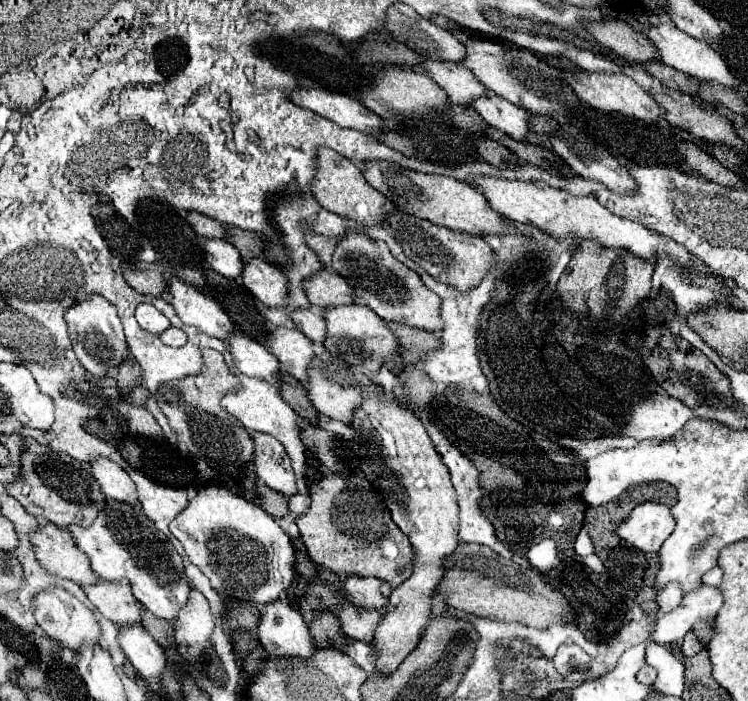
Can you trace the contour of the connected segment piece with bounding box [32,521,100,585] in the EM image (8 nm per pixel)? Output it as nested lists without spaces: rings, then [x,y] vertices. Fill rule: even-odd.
[[[40,521],[38,531],[32,535],[32,543],[36,547],[40,565],[48,573],[60,579],[70,579],[78,585],[96,585],[100,581],[90,567],[88,555],[78,549],[66,529],[60,529],[48,521]]]

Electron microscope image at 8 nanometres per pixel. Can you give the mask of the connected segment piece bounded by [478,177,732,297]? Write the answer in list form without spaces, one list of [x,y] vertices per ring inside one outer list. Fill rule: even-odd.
[[[492,177],[480,179],[478,185],[480,185],[484,197],[488,199],[490,207],[494,207],[494,211],[502,213],[504,217],[508,217],[516,223],[538,227],[544,233],[548,233],[560,241],[572,239],[574,247],[580,245],[584,239],[592,239],[592,241],[598,241],[604,249],[624,249],[644,261],[656,259],[656,265],[660,263],[662,257],[668,257],[672,265],[682,269],[682,277],[686,283],[692,283],[698,287],[708,287],[712,291],[720,291],[724,297],[732,295],[732,289],[726,285],[724,277],[720,273],[706,271],[704,261],[698,259],[696,255],[692,255],[686,247],[672,241],[670,237],[658,235],[656,231],[650,231],[634,221],[612,215],[594,197],[574,197],[566,191],[552,189],[546,183],[522,183],[522,181],[506,181],[506,179],[492,179]]]

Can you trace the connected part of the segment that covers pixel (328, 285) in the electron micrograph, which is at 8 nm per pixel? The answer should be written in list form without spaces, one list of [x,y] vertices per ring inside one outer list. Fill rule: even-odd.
[[[328,269],[306,279],[304,291],[306,291],[310,303],[320,309],[356,303],[356,295],[354,295],[354,289],[350,287],[350,283],[340,275],[332,275],[332,271],[328,271]]]

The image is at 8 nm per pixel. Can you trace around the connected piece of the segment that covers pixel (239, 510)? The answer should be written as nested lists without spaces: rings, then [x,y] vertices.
[[[206,487],[192,493],[190,505],[170,523],[170,531],[184,545],[188,559],[210,579],[212,589],[216,589],[226,601],[226,611],[240,609],[244,603],[252,603],[258,611],[262,611],[272,601],[280,601],[280,597],[288,593],[298,577],[296,549],[284,529],[262,507],[230,493],[228,489]]]

